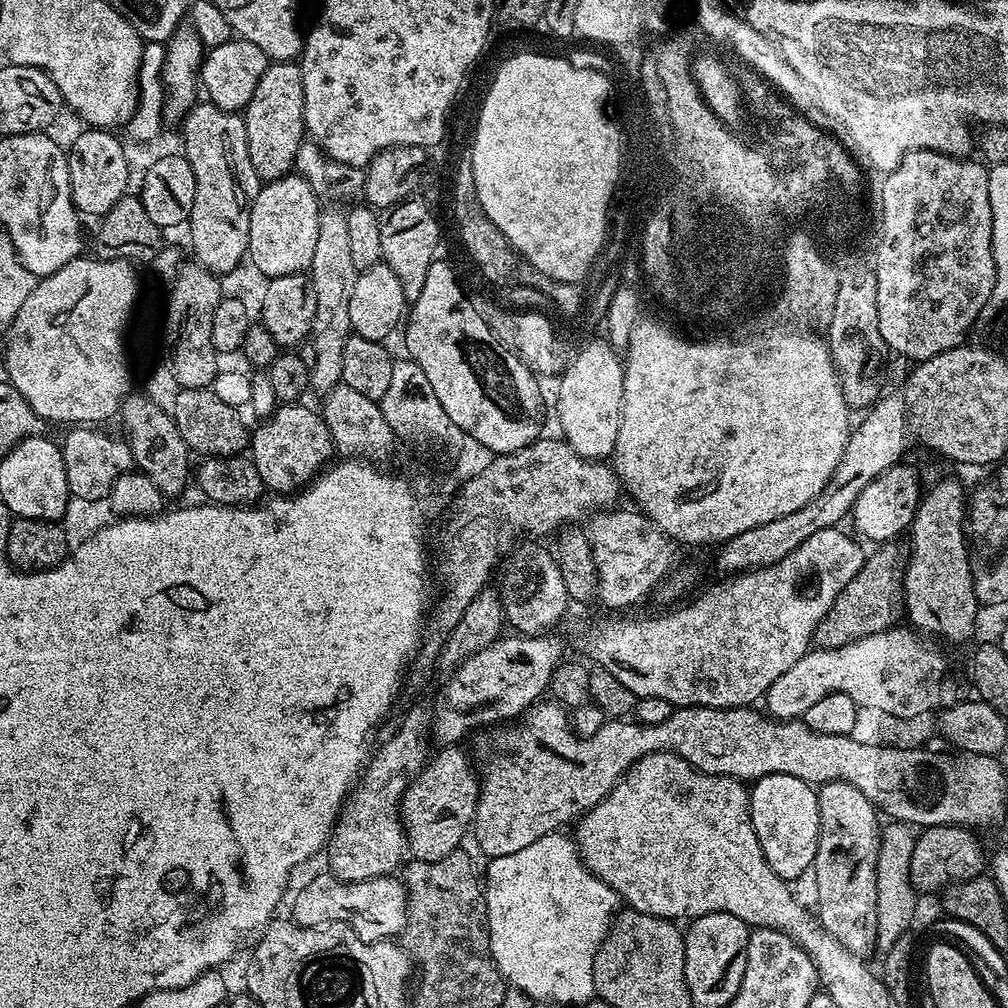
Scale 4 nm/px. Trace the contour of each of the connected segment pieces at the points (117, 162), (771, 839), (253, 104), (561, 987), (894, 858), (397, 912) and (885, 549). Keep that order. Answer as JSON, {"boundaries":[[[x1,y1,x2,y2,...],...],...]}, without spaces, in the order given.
{"boundaries":[[[91,126,85,127,75,139,74,146,66,152,66,155,72,187,72,202,77,212,85,217,102,218,129,191,124,147,122,140,119,140,116,134]],[[766,774,751,785,748,794,748,809,754,834,758,834,758,846,762,846,766,862,770,862,770,870,789,882,807,873,816,857,820,837,816,793,813,785,794,778,794,774]],[[281,60,269,63,268,69,258,78,254,98,243,110,246,126,246,146,250,150,250,162,261,181,277,180,293,171,298,146,305,143,304,91,299,63]],[[557,830,538,838,538,842,530,842,522,850,514,850,514,854,494,856,487,861,488,873,483,873,482,887,484,889,484,905,488,911,488,950,492,953,492,962,496,965,501,976,513,989,524,993,533,1002,541,1000,544,1004,580,1004,587,1005,588,1001,596,996,594,990,594,958,610,930,613,920,616,919,622,908,622,901,613,888,606,886,602,878,598,878,584,864,580,852,576,848,575,841,564,837,563,831]],[[888,822,880,833,876,885,878,886,878,932,876,948,888,952,894,942,910,929,911,915,914,914,918,893,910,882,910,854,914,854,917,833,907,824]],[[331,874,316,876,309,884,300,888,300,893,292,900,291,919,303,928,321,928,323,924,350,925,356,933,366,941,387,940,396,938,403,933,408,924,408,890,395,875,379,876,373,880,337,880]],[[884,542,877,547,880,548,877,552,869,551,867,553,862,570,858,570,858,574,842,590,842,594,838,594,838,598,834,598,830,610,818,622,814,637,817,649,850,646,852,642,870,638,872,634,882,634,887,628,897,627,899,620,896,619,899,616,901,619,904,606,904,570,906,567,905,549,900,549,898,545,899,543,896,542]]]}

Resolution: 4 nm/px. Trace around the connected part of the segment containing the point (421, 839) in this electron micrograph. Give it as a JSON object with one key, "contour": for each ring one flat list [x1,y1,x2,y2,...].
{"contour":[[444,746,441,747,441,752,431,757,428,763,424,765,424,770,416,776,410,787,404,792,404,800,400,804,400,819,404,821,404,835,408,837,408,848,410,849,411,855,418,860,425,860,426,862,438,862,438,858,446,858,451,852,457,851,461,847,460,844,464,840,464,835,469,835,470,829,473,827,476,819,476,803,480,797,480,781,478,779,477,769,472,768,472,764,468,761,468,756,462,750,460,746]]}

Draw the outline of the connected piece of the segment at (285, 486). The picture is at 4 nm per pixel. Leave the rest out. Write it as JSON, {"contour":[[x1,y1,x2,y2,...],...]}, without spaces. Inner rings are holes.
{"contour":[[304,402,281,403,271,416,257,424,260,425,256,429,251,429,247,451,269,493,291,494,311,484,333,459,332,435,323,415,317,409,315,412,307,408]]}

